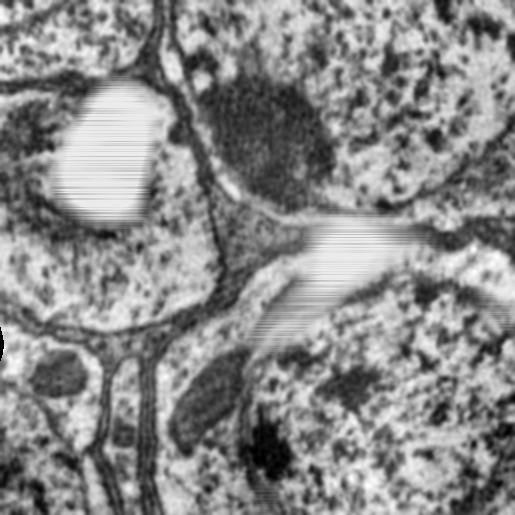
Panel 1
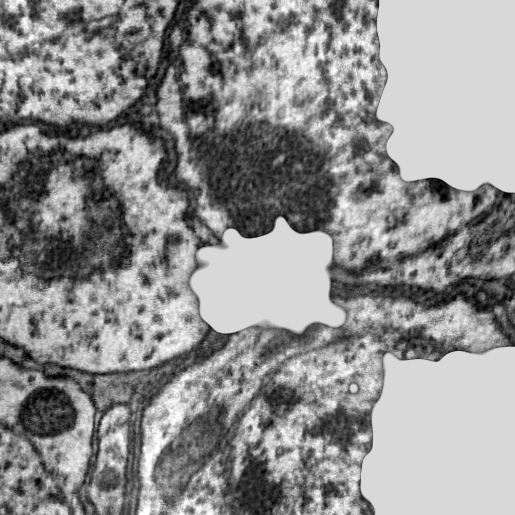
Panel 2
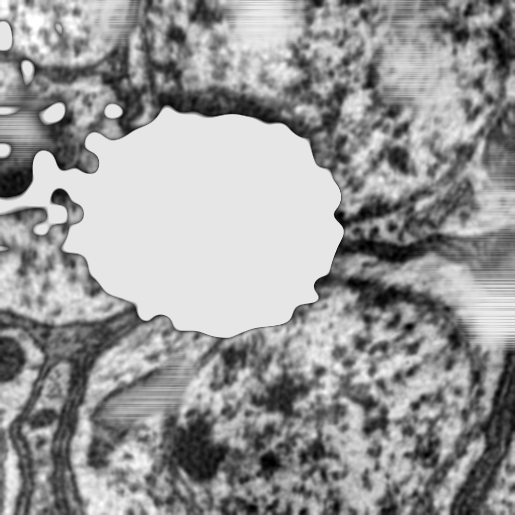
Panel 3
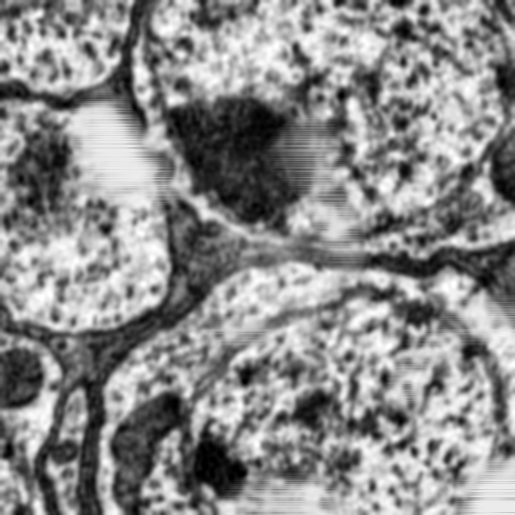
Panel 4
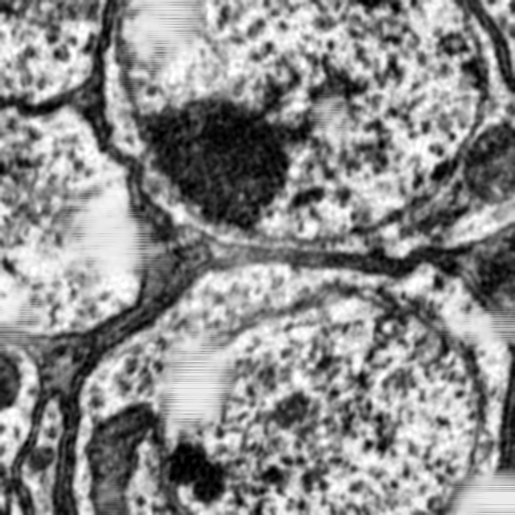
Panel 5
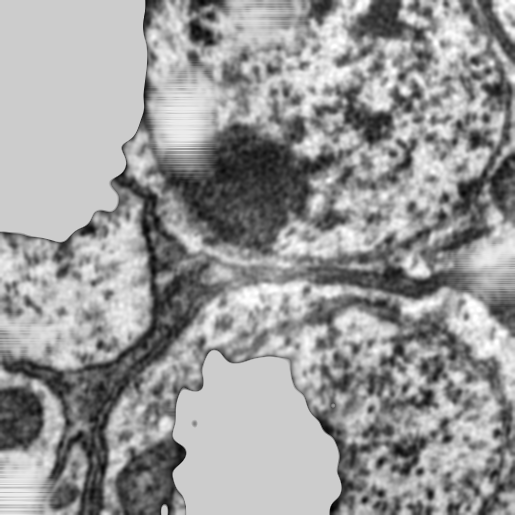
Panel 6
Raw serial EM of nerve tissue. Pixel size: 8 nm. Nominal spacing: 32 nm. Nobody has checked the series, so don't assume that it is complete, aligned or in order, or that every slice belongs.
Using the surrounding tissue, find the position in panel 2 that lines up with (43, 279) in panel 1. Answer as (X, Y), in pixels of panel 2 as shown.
(31, 325)

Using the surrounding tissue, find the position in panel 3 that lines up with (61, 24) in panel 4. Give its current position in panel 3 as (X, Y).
(62, 0)

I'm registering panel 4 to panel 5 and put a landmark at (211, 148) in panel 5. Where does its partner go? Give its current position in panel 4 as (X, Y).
(236, 145)

